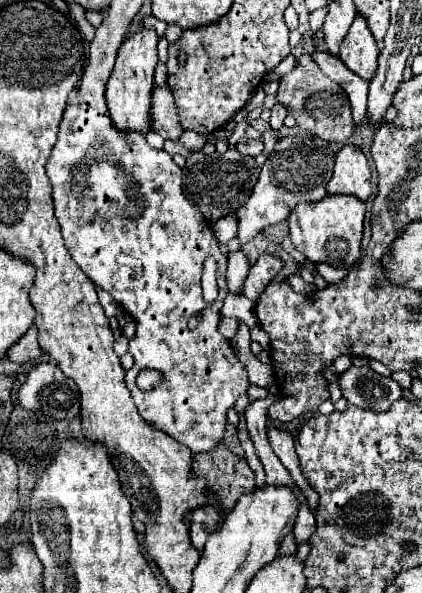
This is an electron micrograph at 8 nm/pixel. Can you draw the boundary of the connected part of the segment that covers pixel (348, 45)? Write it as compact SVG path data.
M356 16L354 24L350 26L348 36L344 38L340 46L338 58L346 64L348 70L358 74L364 80L370 80L376 72L376 60L378 60L378 46L376 40L370 36L366 20L362 16Z

